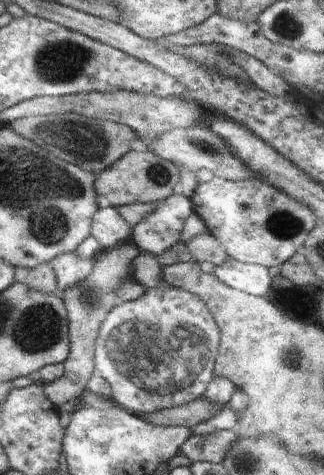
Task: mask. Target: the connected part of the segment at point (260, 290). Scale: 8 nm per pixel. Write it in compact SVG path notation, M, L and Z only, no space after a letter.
M230 258L216 265L214 274L220 282L254 296L266 296L266 292L270 290L270 280L272 280L264 266L244 264Z

